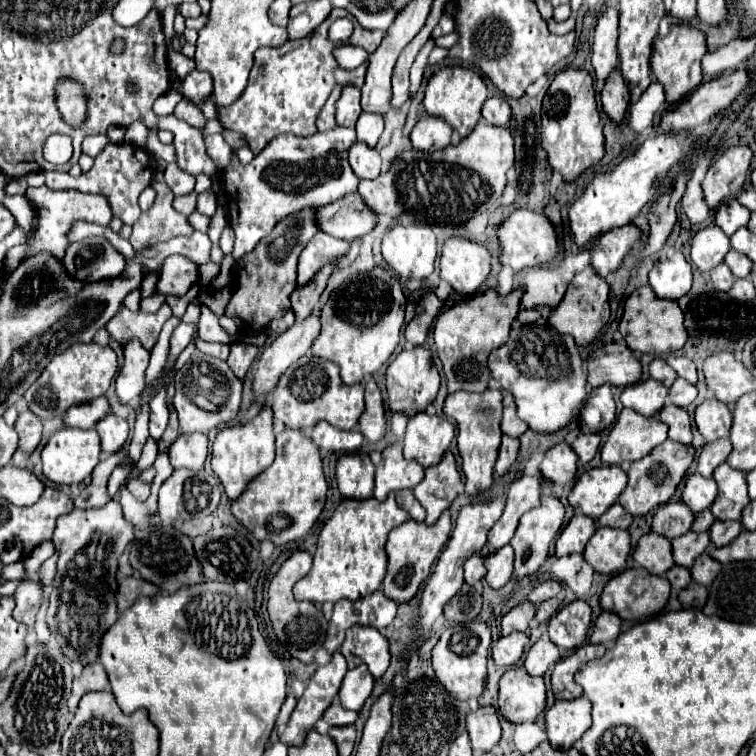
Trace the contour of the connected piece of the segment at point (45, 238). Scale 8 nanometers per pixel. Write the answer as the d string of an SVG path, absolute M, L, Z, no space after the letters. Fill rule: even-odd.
M28 186L26 198L38 210L38 218L40 218L36 232L30 236L32 242L28 246L26 256L34 256L36 252L44 250L44 252L52 252L52 256L56 256L56 258L62 258L64 250L68 246L66 232L68 232L72 220L82 218L82 220L88 220L88 222L94 222L100 226L108 226L114 216L112 208L108 204L108 198L100 196L100 194L86 194L86 192L78 192L78 190L52 190L48 186L38 186L38 188Z

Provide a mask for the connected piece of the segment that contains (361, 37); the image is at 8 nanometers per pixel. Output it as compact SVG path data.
M348 16L352 22L354 22L354 32L352 32L352 36L350 36L350 44L358 44L358 46L362 46L368 54L372 54L378 46L380 46L380 42L382 42L382 38L386 36L386 32L384 30L366 30L366 28L362 28L358 22L356 22L356 18L352 18L352 16Z

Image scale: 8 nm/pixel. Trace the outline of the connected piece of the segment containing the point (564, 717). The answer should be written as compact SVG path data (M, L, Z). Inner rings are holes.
M586 696L576 700L556 700L546 712L546 730L550 744L558 750L570 750L576 740L590 728L590 712Z

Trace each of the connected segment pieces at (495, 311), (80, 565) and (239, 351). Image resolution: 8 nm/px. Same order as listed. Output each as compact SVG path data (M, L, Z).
M486 290L440 312L434 326L434 338L444 366L448 394L458 390L482 394L488 388L488 380L492 378L486 362L488 354L508 340L510 326L520 310L520 298L522 290L512 290L506 296L498 294L496 290Z
M114 500L102 508L74 508L56 522L52 542L60 556L46 622L52 636L60 642L64 656L72 662L80 662L82 666L94 664L100 656L104 632L118 620L118 558L126 552L126 546L132 544L134 530L134 524L124 518L120 502Z
M234 342L230 344L230 356L228 356L228 364L232 368L232 372L238 378L244 378L252 360L256 358L258 348L254 344L244 344L244 342Z

